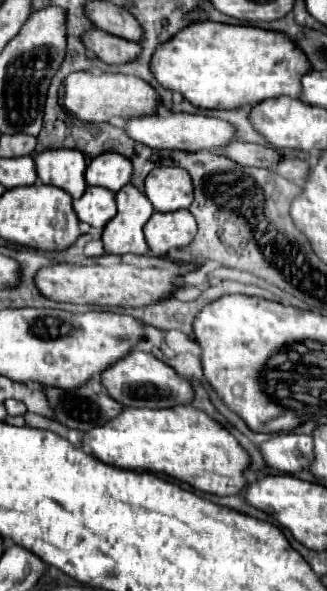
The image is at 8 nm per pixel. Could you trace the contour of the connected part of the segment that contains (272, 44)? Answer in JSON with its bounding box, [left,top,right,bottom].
[152,23,310,109]

